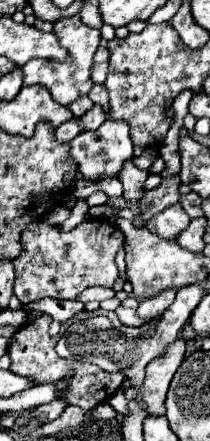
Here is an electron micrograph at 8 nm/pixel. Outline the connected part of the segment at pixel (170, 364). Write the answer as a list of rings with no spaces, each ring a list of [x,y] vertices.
[[[181,336],[175,338],[163,354],[159,354],[147,364],[147,376],[141,388],[121,387],[125,398],[145,400],[145,410],[149,414],[155,414],[155,416],[165,414],[165,394],[173,374],[183,362],[185,350],[187,350],[187,342]]]

